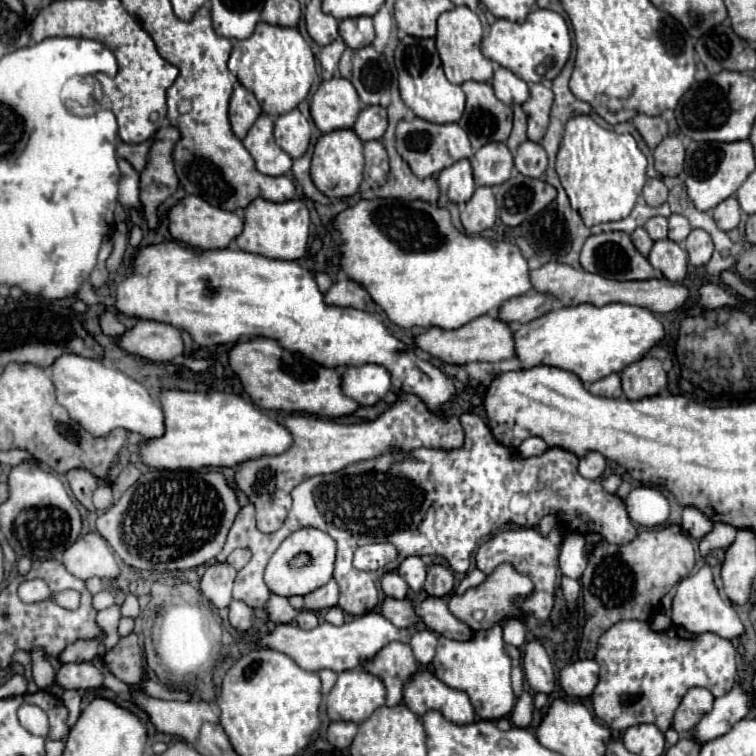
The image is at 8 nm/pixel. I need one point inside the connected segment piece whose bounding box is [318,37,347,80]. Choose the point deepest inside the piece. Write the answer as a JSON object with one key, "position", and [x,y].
{"position":[329,56]}

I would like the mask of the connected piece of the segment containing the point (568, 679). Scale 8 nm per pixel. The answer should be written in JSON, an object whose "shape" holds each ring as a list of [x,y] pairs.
{"shape":[[[578,660],[564,666],[558,674],[558,682],[568,696],[582,698],[590,696],[598,684],[598,664],[596,660]]]}

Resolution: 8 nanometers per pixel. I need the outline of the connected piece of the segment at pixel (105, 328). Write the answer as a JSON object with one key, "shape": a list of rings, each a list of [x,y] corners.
{"shape":[[[106,312],[100,318],[100,324],[102,324],[102,332],[106,336],[110,336],[110,338],[120,338],[126,332],[126,326],[122,326],[122,322],[114,314],[110,314],[110,312]]]}

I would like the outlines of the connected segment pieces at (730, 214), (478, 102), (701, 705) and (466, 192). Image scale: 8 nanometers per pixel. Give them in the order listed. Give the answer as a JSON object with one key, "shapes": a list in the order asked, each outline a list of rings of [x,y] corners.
{"shapes":[[[[734,196],[726,198],[724,202],[720,202],[714,210],[712,210],[712,216],[714,216],[714,222],[718,224],[720,230],[728,232],[728,230],[734,230],[738,224],[740,224],[740,208],[738,208],[738,200]]],[[[464,82],[466,110],[460,126],[468,132],[476,152],[488,142],[504,142],[512,130],[512,108],[494,96],[490,82]]],[[[690,688],[684,694],[684,698],[674,714],[672,728],[678,734],[692,732],[696,728],[696,724],[702,720],[702,716],[712,710],[712,702],[714,702],[714,696],[708,688]]],[[[458,160],[450,168],[444,168],[438,176],[438,184],[440,184],[440,192],[444,192],[450,202],[464,204],[466,200],[470,200],[470,196],[476,190],[470,162]]]]}

